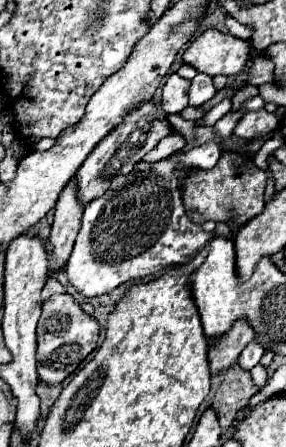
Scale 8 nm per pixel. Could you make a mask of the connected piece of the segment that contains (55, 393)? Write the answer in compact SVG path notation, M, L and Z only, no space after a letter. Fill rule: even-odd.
M43 383L37 385L37 395L41 399L41 421L39 421L39 429L43 429L43 421L45 421L47 409L49 409L49 405L53 405L55 397L59 397L61 389L63 389L61 385L43 385Z

